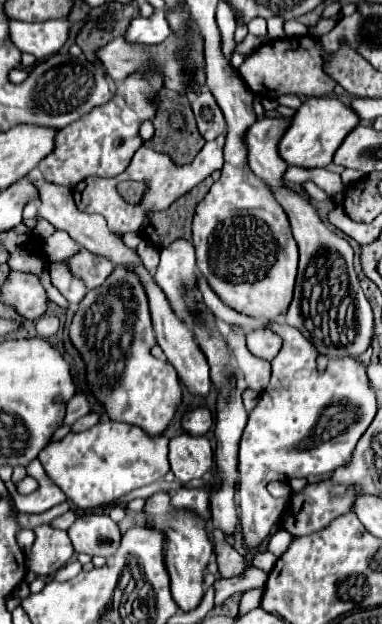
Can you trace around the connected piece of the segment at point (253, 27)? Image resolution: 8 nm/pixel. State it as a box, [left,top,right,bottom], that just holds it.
[247,19,267,43]

